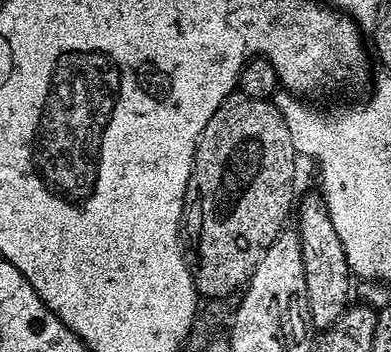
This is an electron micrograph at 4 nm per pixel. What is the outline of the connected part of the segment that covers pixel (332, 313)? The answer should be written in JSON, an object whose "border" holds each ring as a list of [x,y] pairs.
{"border":[[[317,192],[310,193],[306,198],[301,198],[296,209],[296,232],[298,241],[302,244],[302,258],[304,259],[304,283],[306,284],[306,298],[308,299],[308,311],[313,328],[325,331],[335,325],[342,318],[351,304],[350,281],[352,274],[344,247],[340,247],[340,239],[332,227],[332,219],[326,210],[326,204],[322,202]]]}

